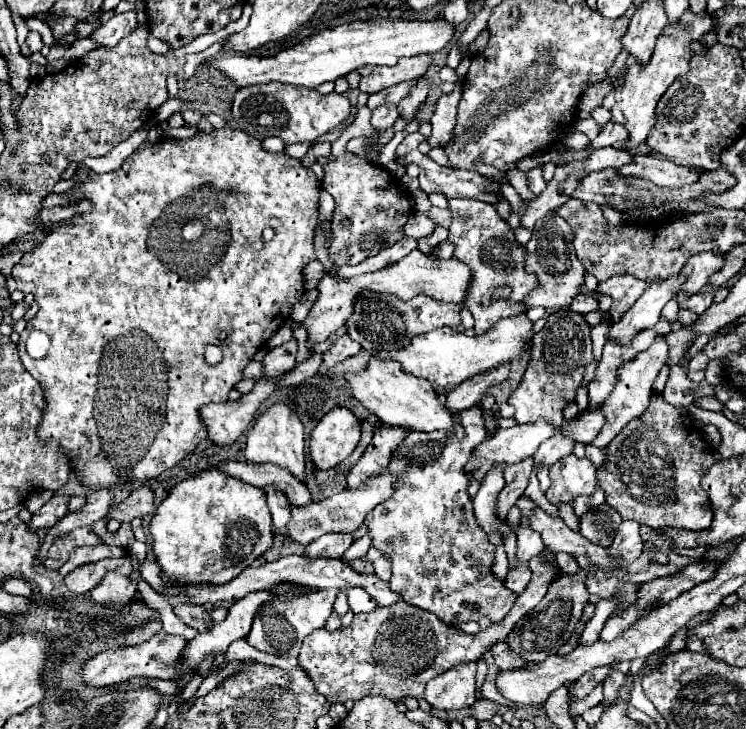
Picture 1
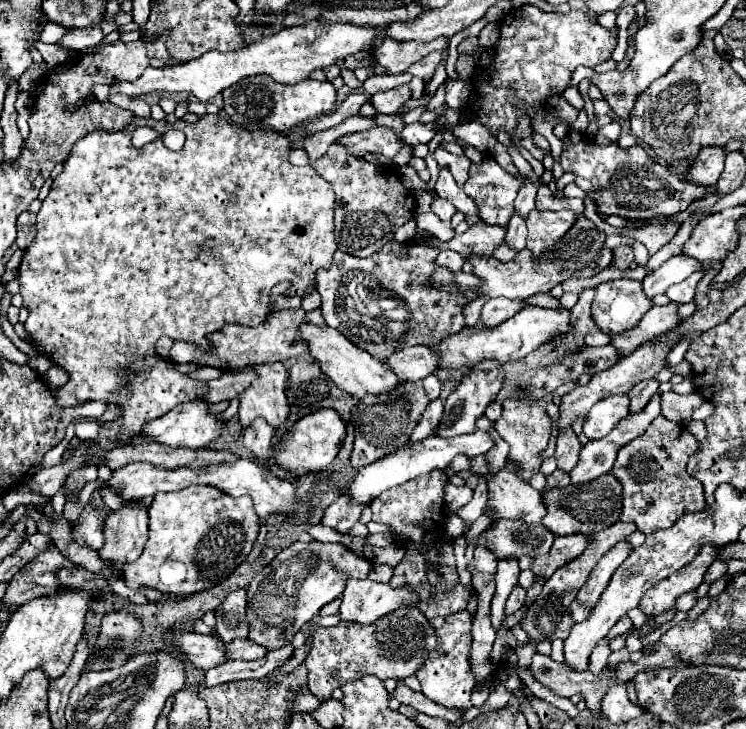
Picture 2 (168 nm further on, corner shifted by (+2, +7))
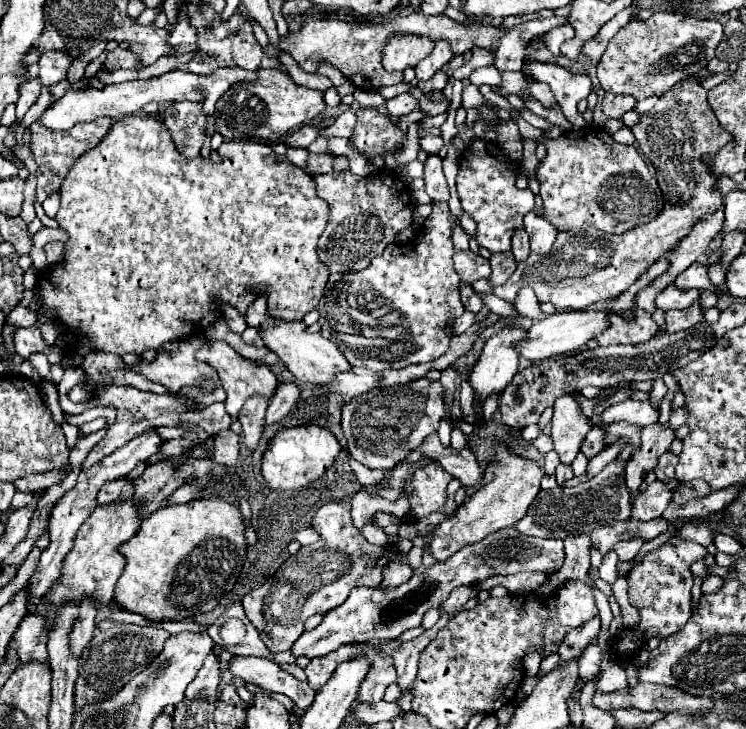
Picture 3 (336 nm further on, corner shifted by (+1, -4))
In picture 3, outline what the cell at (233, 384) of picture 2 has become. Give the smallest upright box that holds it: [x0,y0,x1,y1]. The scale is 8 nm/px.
[82,386,188,468]

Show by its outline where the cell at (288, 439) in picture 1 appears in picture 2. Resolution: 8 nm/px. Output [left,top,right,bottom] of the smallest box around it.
[239,363,289,429]

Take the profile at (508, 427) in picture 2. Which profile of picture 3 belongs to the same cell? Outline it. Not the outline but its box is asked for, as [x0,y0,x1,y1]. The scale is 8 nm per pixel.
[430,444,544,560]

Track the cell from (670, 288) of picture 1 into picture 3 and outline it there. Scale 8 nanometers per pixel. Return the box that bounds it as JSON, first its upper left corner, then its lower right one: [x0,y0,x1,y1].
[674,262,726,294]

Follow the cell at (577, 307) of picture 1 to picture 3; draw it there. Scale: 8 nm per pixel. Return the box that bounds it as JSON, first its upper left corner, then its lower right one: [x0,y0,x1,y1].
[514,288,542,320]

